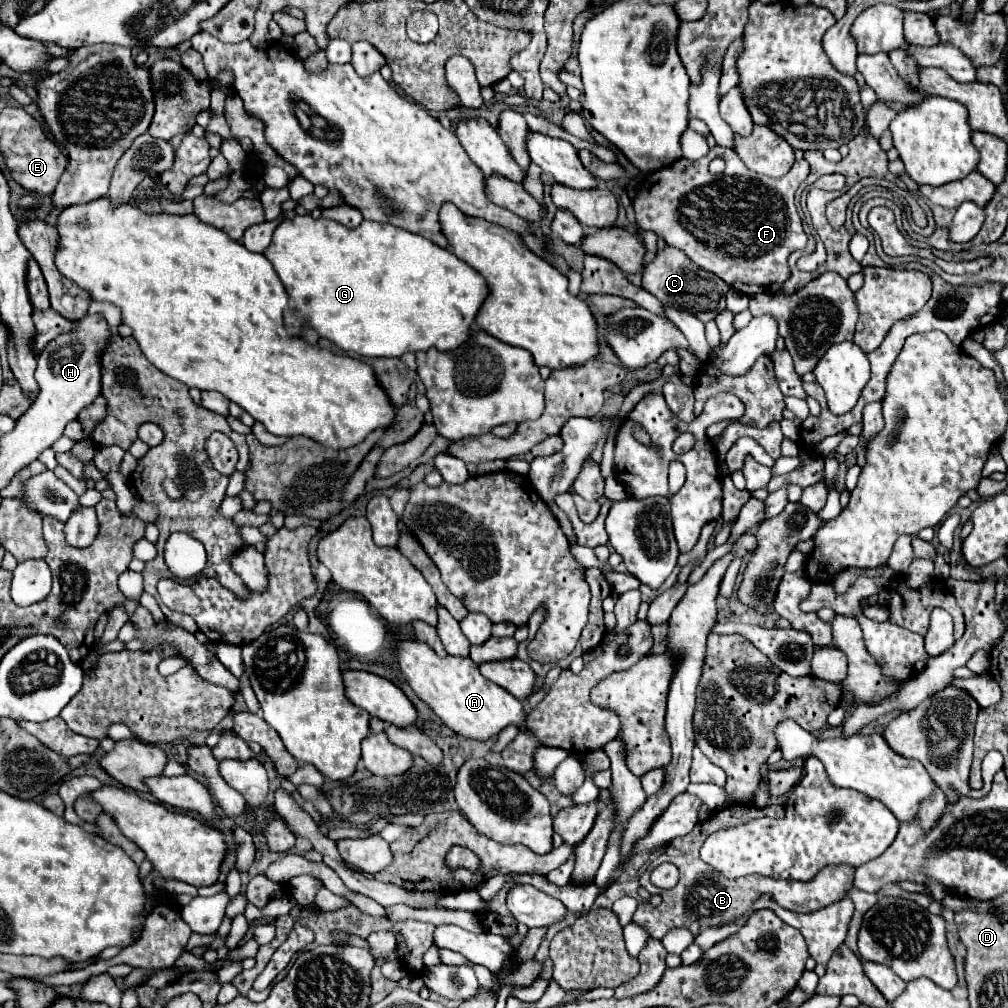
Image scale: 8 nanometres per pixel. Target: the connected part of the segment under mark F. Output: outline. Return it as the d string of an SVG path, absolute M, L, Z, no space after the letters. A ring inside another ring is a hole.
M716 146L714 150L710 150L708 156L696 162L680 158L672 166L652 172L648 176L648 188L642 188L632 202L636 212L636 224L642 230L656 232L668 242L668 246L680 248L692 262L696 262L704 270L714 272L730 288L746 296L762 292L764 288L776 292L782 286L782 282L790 276L786 264L788 256L794 250L804 250L808 244L808 236L802 228L802 220L794 206L794 192L806 180L806 176L808 176L806 160L796 160L788 174L780 178L770 178L770 176L754 174L750 168L746 168L746 164L740 160L740 156L734 150ZM716 156L724 156L726 160L726 170L722 172L722 176L714 176L708 172L708 164Z

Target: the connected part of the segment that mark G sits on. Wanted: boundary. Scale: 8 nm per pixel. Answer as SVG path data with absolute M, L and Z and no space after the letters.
M312 214L306 216L294 216L294 218L286 218L278 224L278 228L274 230L272 242L270 246L264 250L264 256L272 262L274 270L278 272L288 296L290 296L290 306L284 312L284 326L292 336L300 336L306 328L316 330L322 338L330 340L332 344L336 344L338 348L346 350L346 352L356 352L360 356L402 356L406 352L416 352L416 350L428 350L428 348L436 348L438 352L446 352L446 350L454 350L458 348L462 342L466 342L470 330L474 328L474 316L480 308L480 304L484 302L484 296L488 294L488 286L486 280L474 270L470 268L466 262L462 262L460 258L456 258L450 250L436 246L434 242L428 242L426 238L418 236L418 234L408 234L408 230L400 230L398 226L388 226L388 224L380 224L380 222L368 222L362 220L360 226L356 226L356 230L348 230L348 226L340 226L340 222L336 220L328 220L328 218L312 218Z

